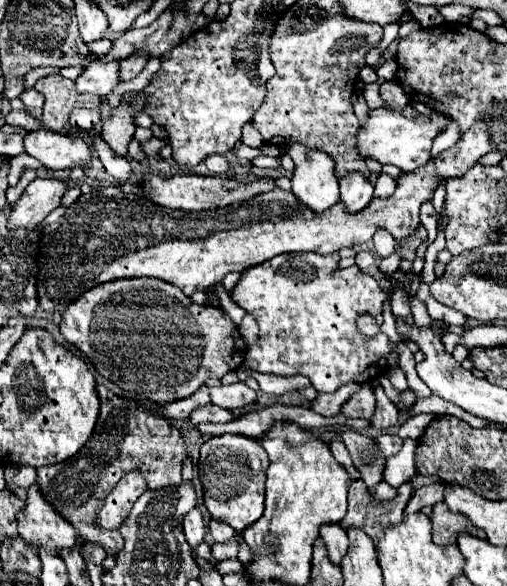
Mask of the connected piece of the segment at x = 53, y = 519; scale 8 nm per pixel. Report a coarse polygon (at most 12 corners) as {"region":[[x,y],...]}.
{"region":[[37,485],[17,517],[29,547],[61,557],[75,549],[71,523],[41,499]]}

